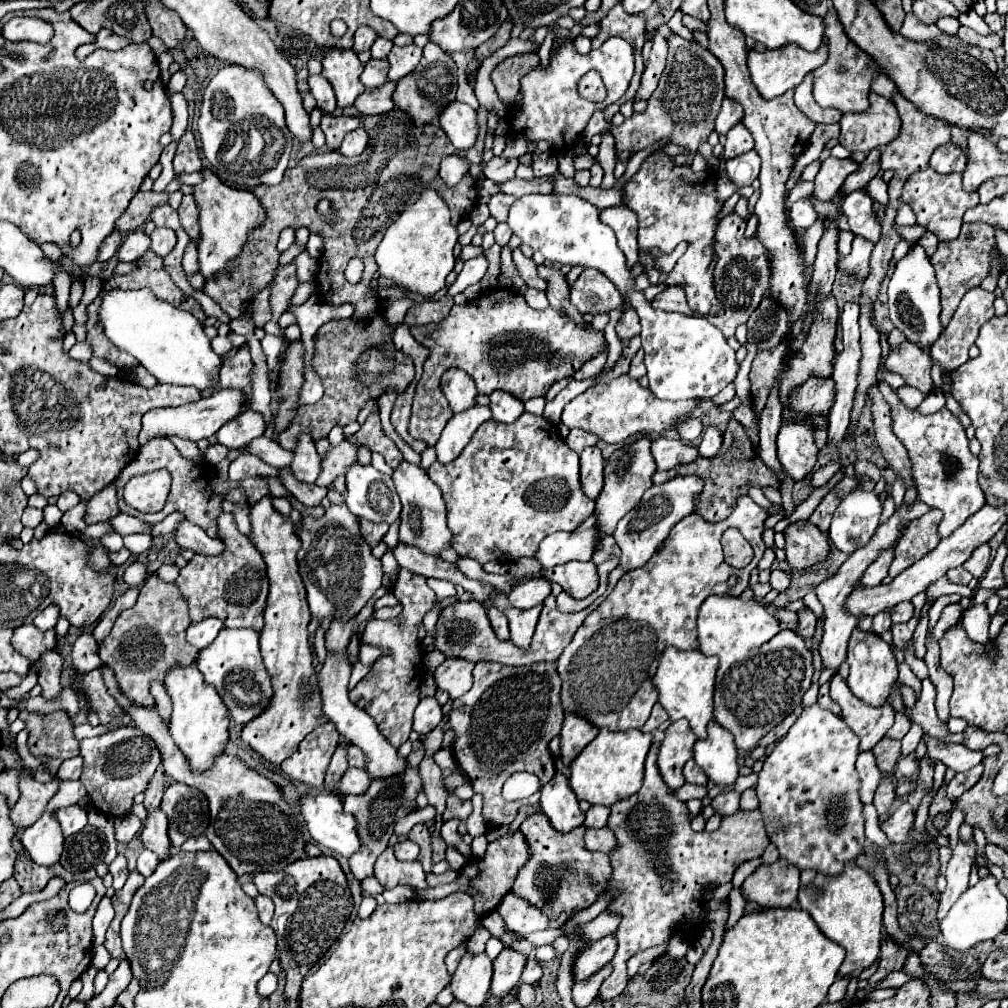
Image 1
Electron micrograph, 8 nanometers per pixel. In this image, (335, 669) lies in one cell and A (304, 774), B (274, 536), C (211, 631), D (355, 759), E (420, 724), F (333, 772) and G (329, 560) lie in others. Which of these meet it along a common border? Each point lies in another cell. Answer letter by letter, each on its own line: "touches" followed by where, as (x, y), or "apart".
A: touches (334, 727)
B: touches (321, 696)
C: apart
D: touches (362, 752)
E: apart
F: touches (347, 740)
G: touches (338, 616)

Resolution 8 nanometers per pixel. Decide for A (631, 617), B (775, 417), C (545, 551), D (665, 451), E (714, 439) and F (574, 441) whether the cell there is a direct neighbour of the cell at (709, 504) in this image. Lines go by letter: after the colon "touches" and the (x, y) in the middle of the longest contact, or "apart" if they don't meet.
A: touches (725, 518)
B: touches (768, 467)
C: apart
D: touches (678, 465)
E: touches (716, 453)
F: apart

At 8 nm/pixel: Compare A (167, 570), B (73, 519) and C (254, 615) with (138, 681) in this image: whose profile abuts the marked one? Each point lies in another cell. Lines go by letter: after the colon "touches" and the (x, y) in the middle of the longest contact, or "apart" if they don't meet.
A: touches (163, 579)
B: apart
C: touches (185, 599)

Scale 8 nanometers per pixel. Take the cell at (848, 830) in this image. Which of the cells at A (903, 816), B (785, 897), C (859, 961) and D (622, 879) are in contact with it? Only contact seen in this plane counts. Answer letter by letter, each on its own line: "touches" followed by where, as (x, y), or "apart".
A: apart
B: touches (791, 864)
C: touches (836, 875)
D: touches (763, 825)

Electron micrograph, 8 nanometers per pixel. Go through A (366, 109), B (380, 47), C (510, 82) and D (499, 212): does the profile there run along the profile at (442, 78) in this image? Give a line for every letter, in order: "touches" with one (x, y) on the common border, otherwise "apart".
A: touches (393, 94)
B: apart
C: apart
D: apart

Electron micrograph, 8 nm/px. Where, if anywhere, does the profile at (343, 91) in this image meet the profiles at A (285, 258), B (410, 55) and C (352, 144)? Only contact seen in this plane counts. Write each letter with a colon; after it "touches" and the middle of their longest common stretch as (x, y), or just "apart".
A: apart
B: apart
C: apart

